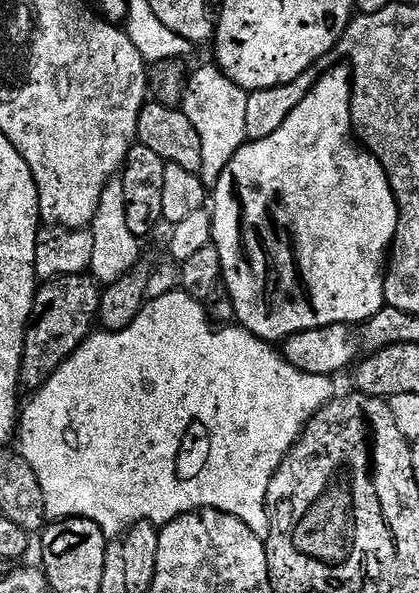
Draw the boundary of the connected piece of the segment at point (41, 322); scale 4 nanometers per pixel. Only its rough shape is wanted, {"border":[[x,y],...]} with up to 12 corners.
{"border":[[87,273],[36,290],[23,338],[24,388],[92,334],[100,284]]}

